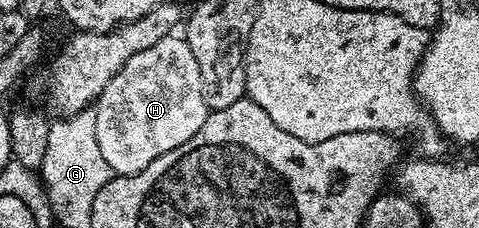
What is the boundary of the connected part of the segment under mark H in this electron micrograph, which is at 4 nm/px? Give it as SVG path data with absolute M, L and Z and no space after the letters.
M172 34L161 38L161 42L149 46L149 50L141 50L129 58L105 86L105 90L93 105L95 113L95 129L97 130L97 146L101 146L101 154L105 162L109 162L112 173L117 176L132 176L149 166L161 154L169 154L169 150L177 150L205 122L209 109L203 97L203 79L197 66L197 58L189 50L186 39L182 35Z

